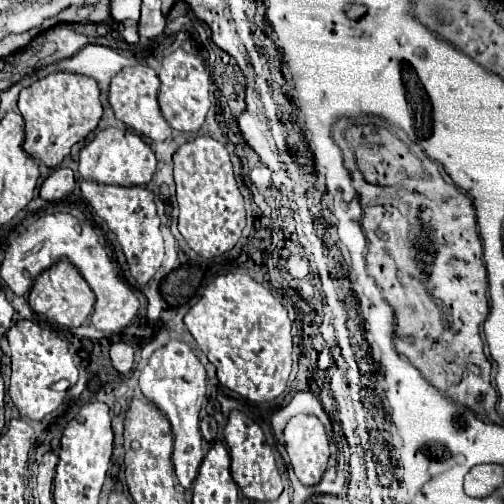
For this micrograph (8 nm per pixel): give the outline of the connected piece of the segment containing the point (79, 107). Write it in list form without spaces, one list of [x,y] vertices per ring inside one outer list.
[[[68,72],[48,74],[20,92],[18,110],[24,118],[24,150],[48,168],[58,166],[70,148],[98,128],[102,118],[100,90],[92,78]]]

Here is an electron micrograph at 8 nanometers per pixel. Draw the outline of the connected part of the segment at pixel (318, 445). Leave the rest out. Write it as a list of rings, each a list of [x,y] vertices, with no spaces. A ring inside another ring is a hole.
[[[294,416],[284,428],[286,452],[298,480],[306,486],[318,484],[330,457],[324,426],[316,416]]]

